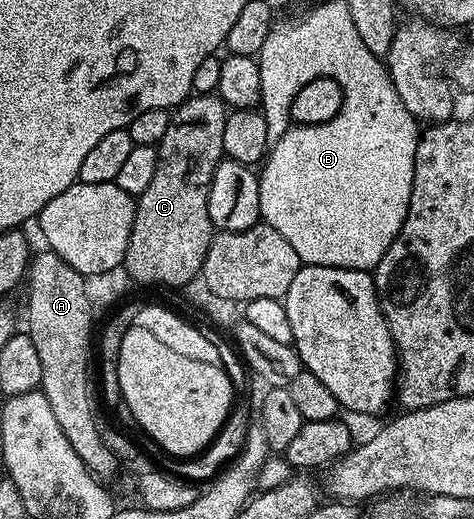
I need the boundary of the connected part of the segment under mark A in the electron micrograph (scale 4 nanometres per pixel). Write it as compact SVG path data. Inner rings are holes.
M49 250L35 251L28 269L28 285L30 293L26 296L26 320L30 323L28 334L32 338L32 346L36 346L36 354L40 354L40 374L42 383L40 390L47 396L52 406L53 417L59 422L60 429L72 448L80 457L87 469L101 479L107 480L116 470L118 459L106 446L102 437L103 429L98 426L94 417L94 396L90 393L90 348L92 352L92 336L90 340L90 318L92 311L85 294L86 277L81 276L64 258Z

